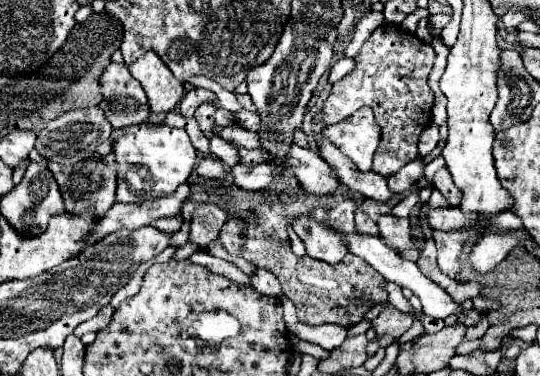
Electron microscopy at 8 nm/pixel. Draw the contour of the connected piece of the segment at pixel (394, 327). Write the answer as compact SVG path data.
M388 305L376 319L372 319L372 327L382 337L380 339L382 347L386 347L396 337L400 337L404 331L408 331L410 325L412 325L412 315L402 313L396 307L392 307L392 305Z

